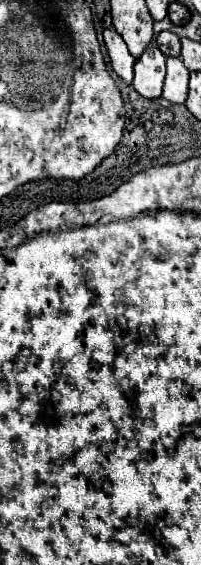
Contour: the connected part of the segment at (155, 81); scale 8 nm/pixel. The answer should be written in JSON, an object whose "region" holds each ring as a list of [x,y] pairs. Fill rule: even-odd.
{"region":[[[149,44],[135,62],[133,88],[145,98],[159,98],[165,78],[165,56],[157,44]]]}

